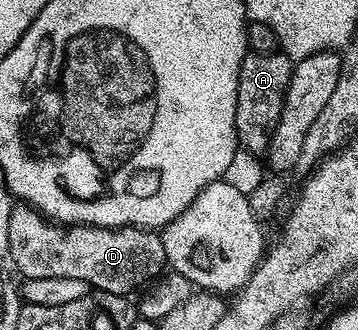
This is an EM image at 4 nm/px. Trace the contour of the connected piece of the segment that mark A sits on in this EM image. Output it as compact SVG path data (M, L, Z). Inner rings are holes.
M282 51L246 52L243 63L239 67L235 99L235 131L240 148L258 155L268 154L269 144L275 135L275 127L279 123L279 115L283 111L283 99L291 83L294 64L295 61Z

